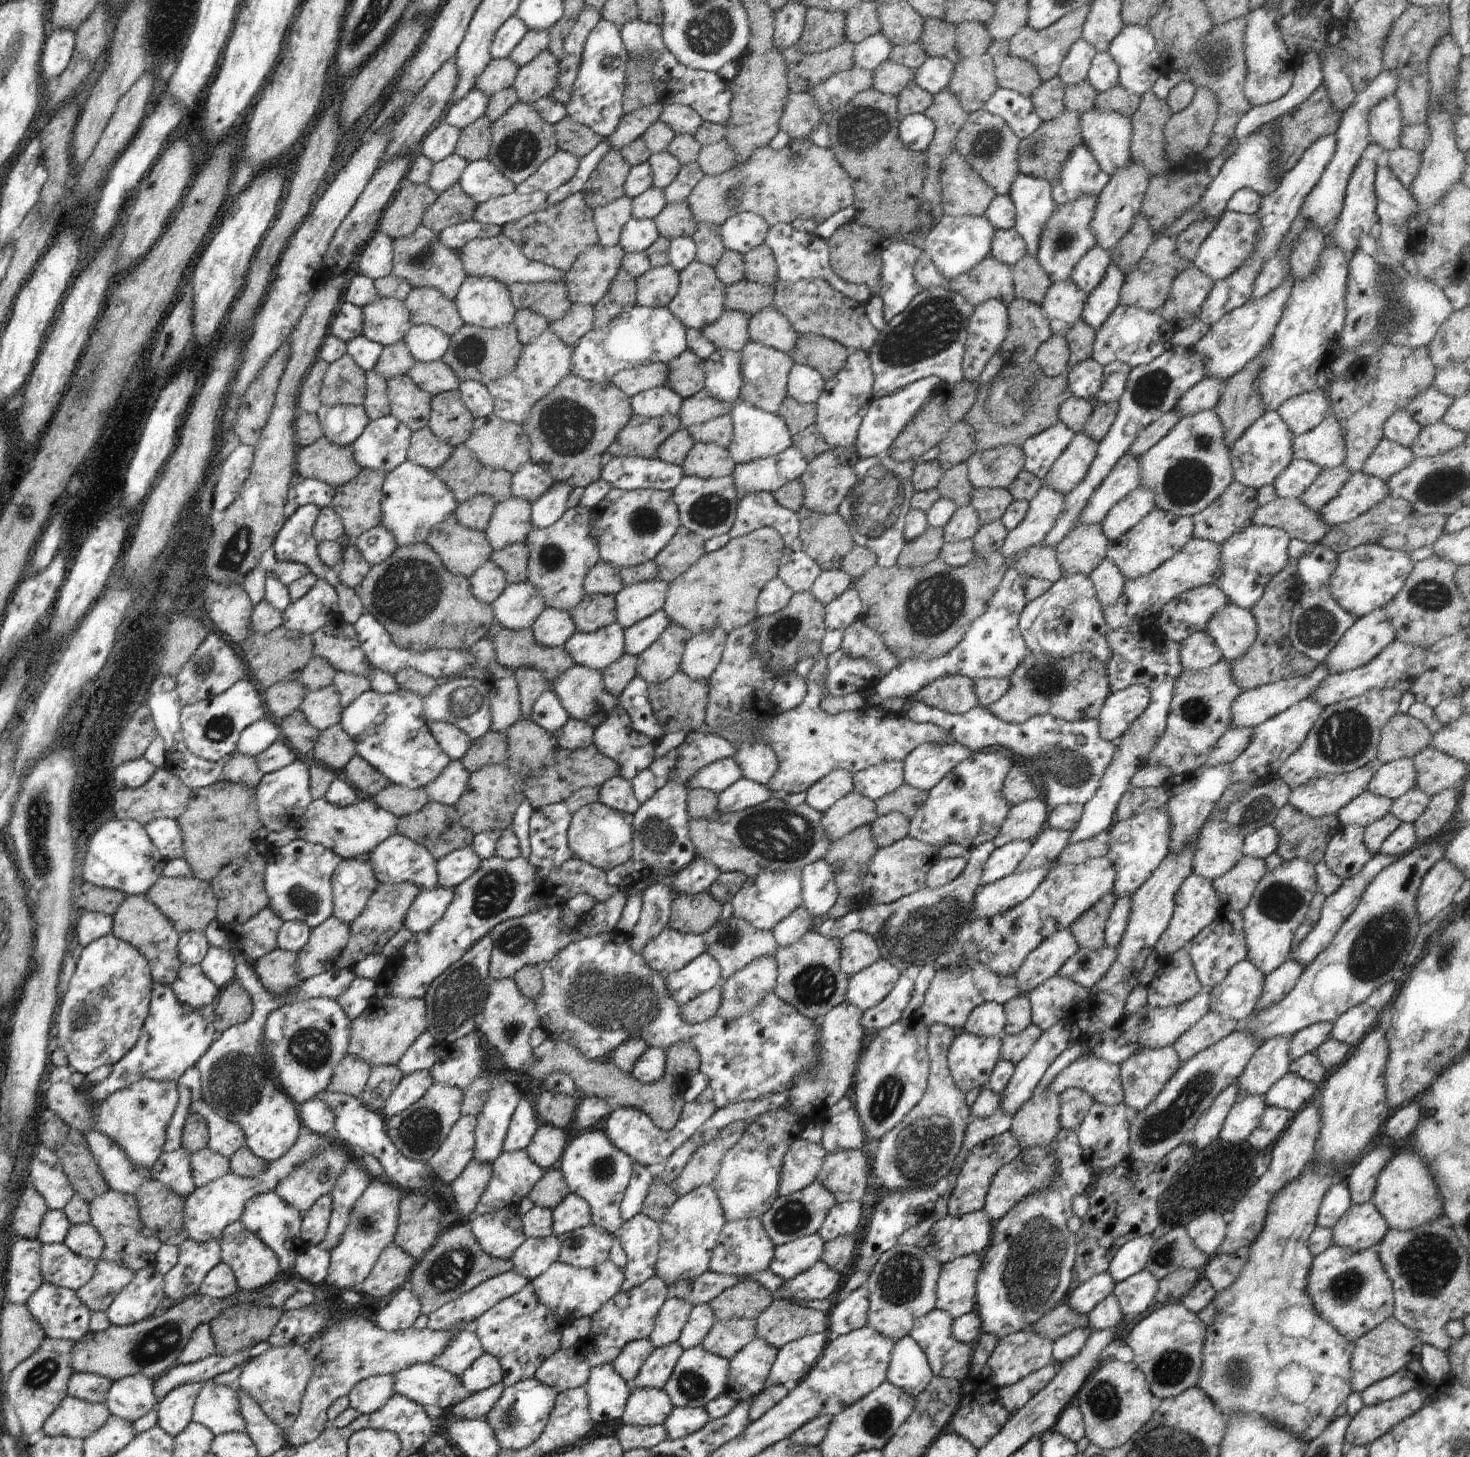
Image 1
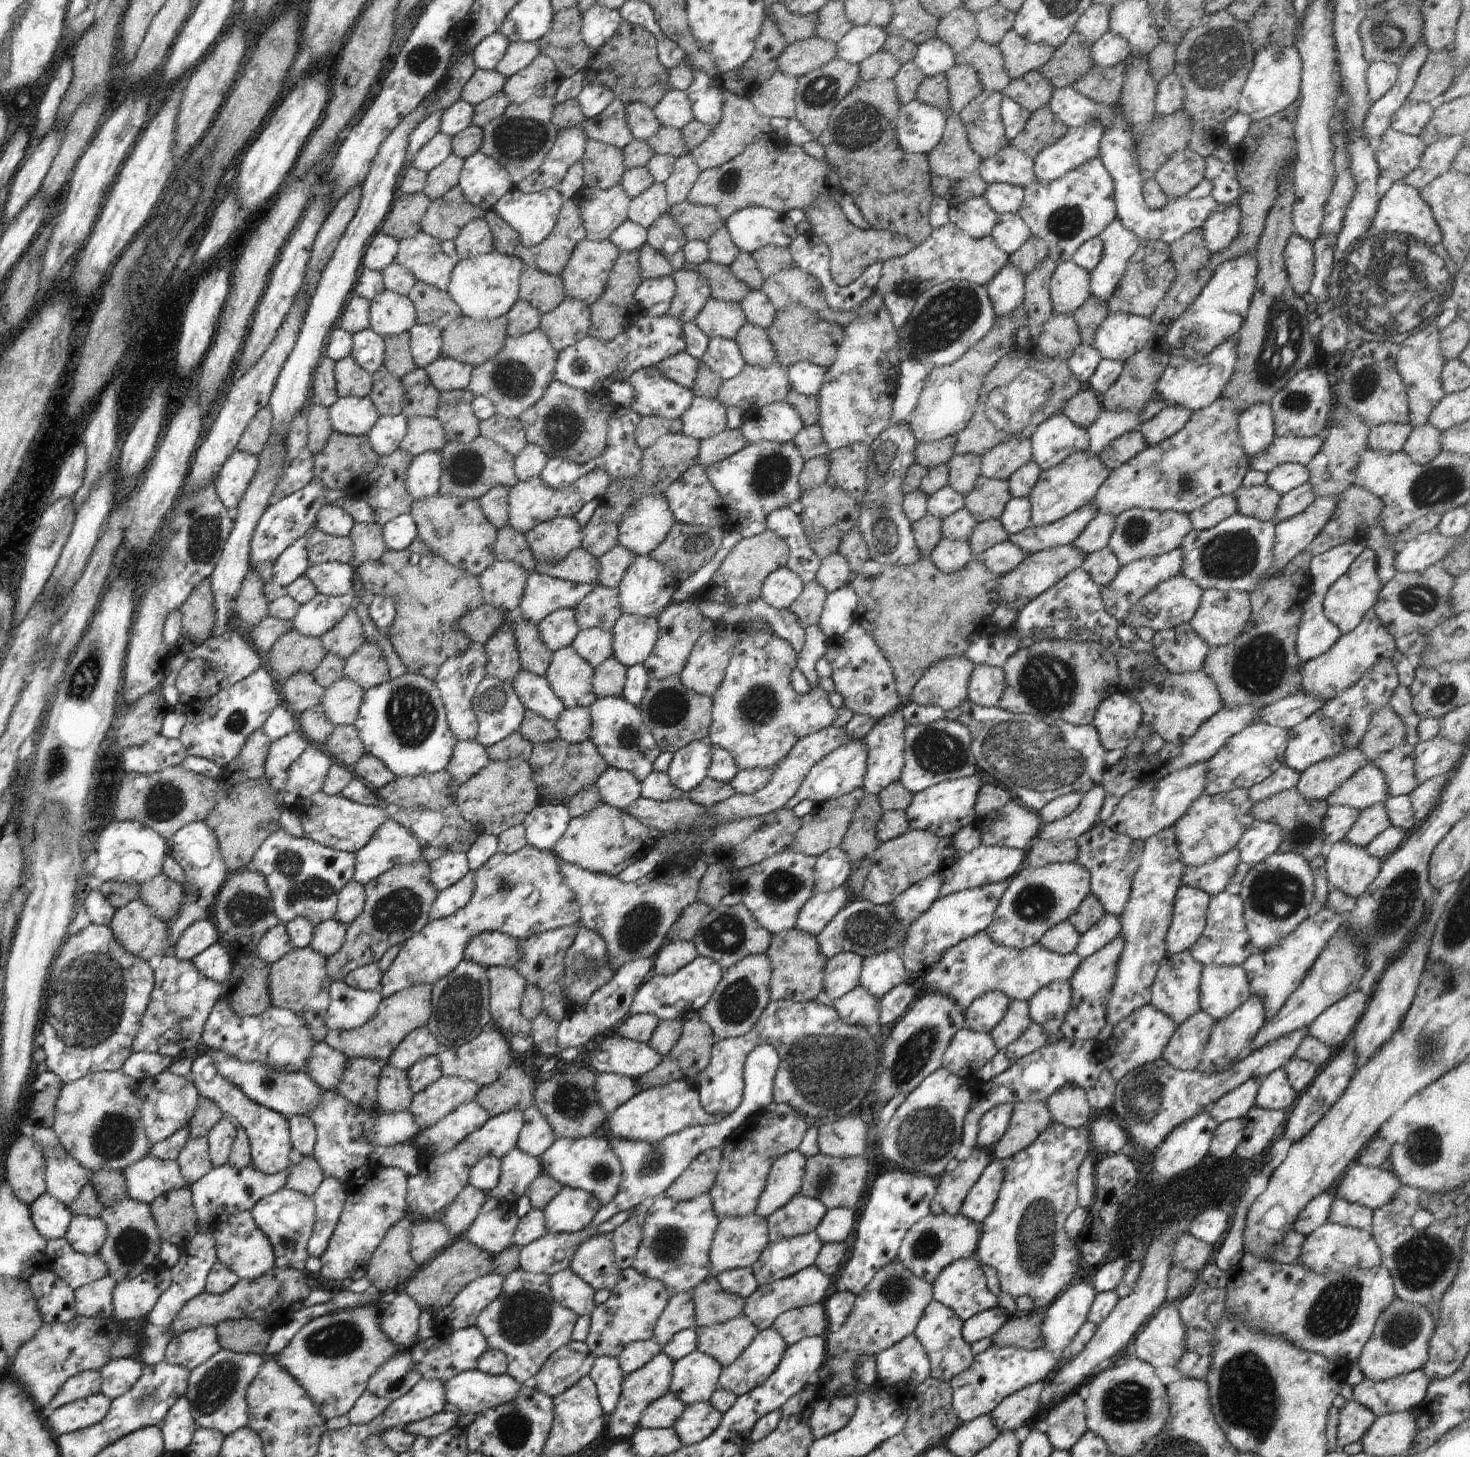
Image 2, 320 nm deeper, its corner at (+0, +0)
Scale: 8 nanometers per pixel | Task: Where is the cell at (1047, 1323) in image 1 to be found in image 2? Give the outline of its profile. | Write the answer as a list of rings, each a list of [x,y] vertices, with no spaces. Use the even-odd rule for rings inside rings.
[[[1032,1310],[1028,1313],[1027,1316],[1018,1315],[1016,1318],[1009,1318],[1003,1325],[1002,1328],[998,1329],[998,1332],[995,1332],[992,1336],[992,1342],[994,1345],[999,1347],[1016,1347],[1019,1349],[1026,1349],[1027,1351],[1033,1351],[1034,1349],[1042,1349],[1044,1344],[1043,1338],[1041,1337],[1041,1327],[1042,1321],[1044,1320],[1045,1312],[1041,1310]]]

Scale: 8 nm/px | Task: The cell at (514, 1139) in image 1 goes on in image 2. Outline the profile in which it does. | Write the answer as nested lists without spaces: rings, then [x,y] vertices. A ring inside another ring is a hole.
[[[521,1110],[508,1111],[498,1116],[490,1117],[482,1128],[475,1130],[452,1150],[437,1157],[422,1162],[420,1170],[408,1177],[407,1205],[409,1216],[412,1219],[430,1218],[432,1214],[446,1208],[458,1193],[469,1184],[470,1169],[486,1155],[501,1159],[507,1152],[517,1148],[517,1140],[524,1124],[524,1115]]]

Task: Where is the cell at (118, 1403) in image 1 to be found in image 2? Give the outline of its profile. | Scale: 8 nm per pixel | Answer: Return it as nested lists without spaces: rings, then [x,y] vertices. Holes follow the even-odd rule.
[[[119,1358],[108,1361],[99,1371],[101,1393],[114,1400],[131,1389],[142,1376],[144,1364],[138,1358]]]

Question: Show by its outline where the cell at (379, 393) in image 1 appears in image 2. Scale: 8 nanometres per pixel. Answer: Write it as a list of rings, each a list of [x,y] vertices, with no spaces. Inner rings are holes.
[[[384,364],[372,374],[373,385],[369,399],[380,416],[400,415],[403,412],[405,390],[401,379],[394,376]]]

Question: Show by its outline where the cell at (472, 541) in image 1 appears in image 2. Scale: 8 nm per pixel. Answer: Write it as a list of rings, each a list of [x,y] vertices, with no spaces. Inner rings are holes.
[[[436,493],[412,502],[409,513],[416,523],[418,537],[456,568],[479,577],[495,561],[498,529],[484,516],[479,499]]]

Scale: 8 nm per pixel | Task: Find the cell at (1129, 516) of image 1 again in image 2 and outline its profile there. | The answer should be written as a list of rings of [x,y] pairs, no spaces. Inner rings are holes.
[[[1096,515],[1080,533],[1072,546],[1084,555],[1102,550],[1107,546],[1115,527],[1114,515]]]

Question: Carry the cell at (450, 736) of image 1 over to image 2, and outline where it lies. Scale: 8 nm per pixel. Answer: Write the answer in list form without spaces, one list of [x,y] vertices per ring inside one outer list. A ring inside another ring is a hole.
[[[470,642],[464,652],[456,656],[451,656],[442,663],[434,680],[445,706],[450,730],[454,733],[458,741],[474,740],[478,734],[478,719],[472,710],[471,700],[477,686],[487,676],[485,671],[486,663],[487,654],[485,647],[481,644]]]

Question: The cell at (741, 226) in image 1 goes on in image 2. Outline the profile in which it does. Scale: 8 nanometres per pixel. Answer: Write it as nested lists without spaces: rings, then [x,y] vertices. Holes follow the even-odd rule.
[[[757,206],[731,214],[725,220],[725,227],[732,242],[750,254],[768,245],[788,247],[799,235],[794,221],[787,214]]]

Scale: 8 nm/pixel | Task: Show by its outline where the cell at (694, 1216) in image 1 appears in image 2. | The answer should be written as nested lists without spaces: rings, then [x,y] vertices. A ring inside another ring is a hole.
[[[709,1193],[680,1202],[670,1197],[656,1197],[647,1208],[643,1237],[632,1268],[644,1276],[662,1281],[670,1296],[691,1292],[712,1270],[709,1250],[719,1220]]]

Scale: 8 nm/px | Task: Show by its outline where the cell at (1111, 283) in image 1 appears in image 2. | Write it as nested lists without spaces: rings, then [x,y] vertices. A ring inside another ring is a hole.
[[[1118,218],[1108,224],[1099,237],[1103,242],[1103,255],[1090,272],[1090,290],[1092,295],[1106,303],[1116,290],[1140,240]]]

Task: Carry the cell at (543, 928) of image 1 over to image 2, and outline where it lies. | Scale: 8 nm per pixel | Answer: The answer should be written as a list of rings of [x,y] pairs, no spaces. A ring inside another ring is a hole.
[[[492,931],[473,936],[465,946],[463,957],[466,960],[488,967],[514,967],[521,953],[518,940],[509,934]]]

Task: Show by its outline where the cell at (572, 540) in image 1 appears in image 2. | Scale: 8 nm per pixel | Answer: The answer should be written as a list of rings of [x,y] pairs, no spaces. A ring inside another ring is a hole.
[[[556,517],[525,533],[536,562],[557,561],[581,546],[583,528],[574,517]]]

